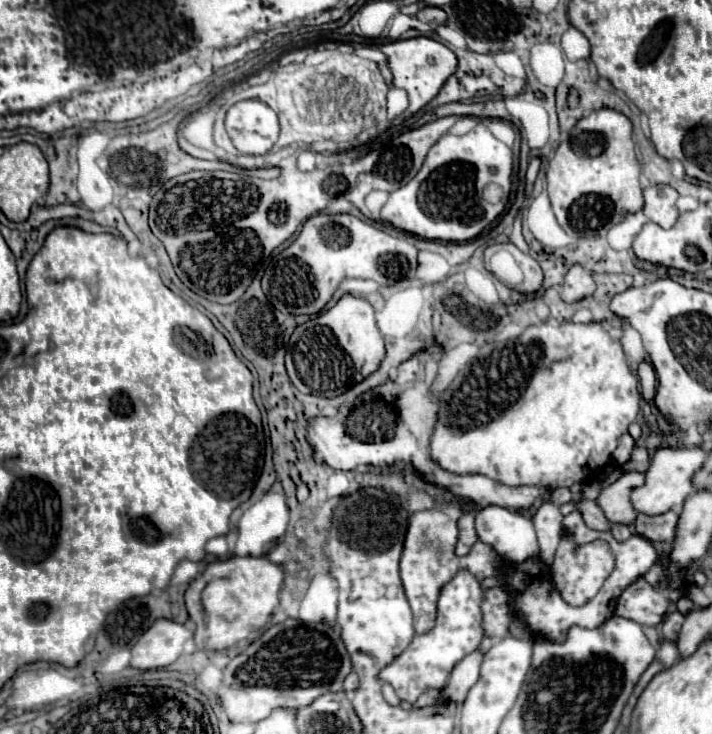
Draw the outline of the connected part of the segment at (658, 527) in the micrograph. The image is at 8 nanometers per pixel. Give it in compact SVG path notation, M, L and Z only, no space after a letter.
M667 511L663 515L655 515L655 517L639 513L635 519L635 531L637 531L637 535L641 535L653 543L673 541L677 519L679 519L679 515L675 511Z

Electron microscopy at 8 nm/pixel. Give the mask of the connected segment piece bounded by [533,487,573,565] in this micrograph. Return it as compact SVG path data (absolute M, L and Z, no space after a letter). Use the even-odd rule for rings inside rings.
M559 487L551 491L549 501L545 501L537 513L533 515L533 525L537 531L537 541L539 541L539 549L541 549L541 559L551 565L553 563L553 555L555 549L563 537L563 529L561 529L561 521L563 515L559 513L561 505L572 501L573 494L568 488Z

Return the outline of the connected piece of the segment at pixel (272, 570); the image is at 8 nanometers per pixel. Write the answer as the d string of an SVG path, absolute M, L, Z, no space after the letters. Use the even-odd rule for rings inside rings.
M231 557L227 561L209 563L203 579L209 579L207 587L201 593L201 605L209 627L205 647L223 651L249 637L249 633L241 631L255 631L267 625L275 605L279 603L277 595L283 583L283 569L271 563L267 557Z

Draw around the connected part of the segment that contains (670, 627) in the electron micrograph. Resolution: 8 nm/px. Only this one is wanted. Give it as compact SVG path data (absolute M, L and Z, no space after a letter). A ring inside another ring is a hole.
M679 611L669 613L665 617L665 621L663 621L663 639L675 643L677 641L677 635L681 631L681 625L683 625L683 615Z

